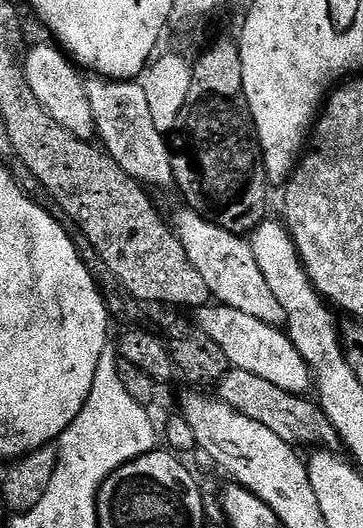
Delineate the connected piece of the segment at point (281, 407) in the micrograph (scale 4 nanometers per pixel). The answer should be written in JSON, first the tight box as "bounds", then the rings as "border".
{"bounds":[218,367,340,450],"border":[[[229,367],[220,377],[218,391],[219,399],[225,404],[246,414],[246,418],[254,418],[254,422],[262,422],[262,426],[266,426],[273,434],[278,434],[282,442],[293,446],[316,444],[312,446],[323,446],[328,450],[335,449],[340,444],[339,434],[315,399],[304,400],[308,398],[294,392],[278,390],[274,382],[266,382],[266,378],[250,374],[250,370]]]}

